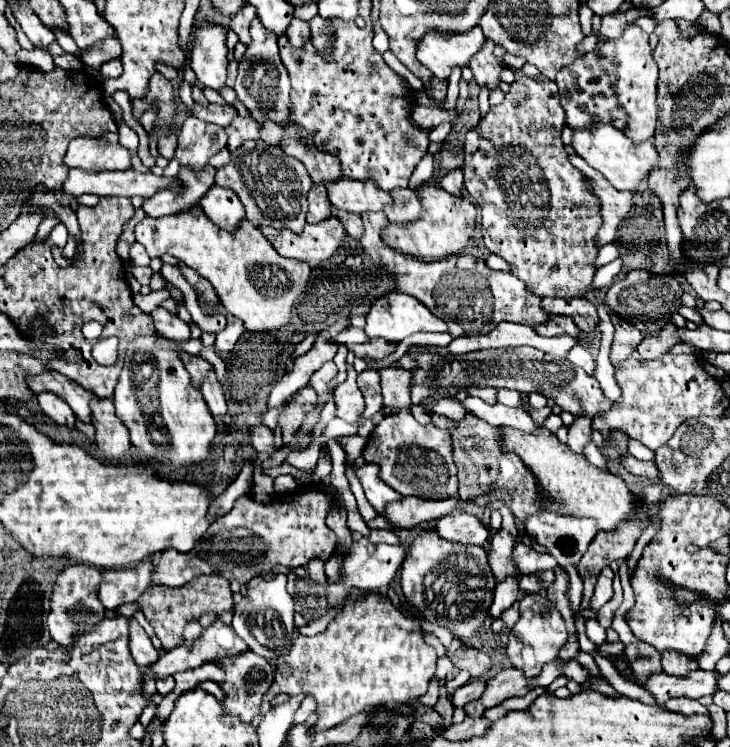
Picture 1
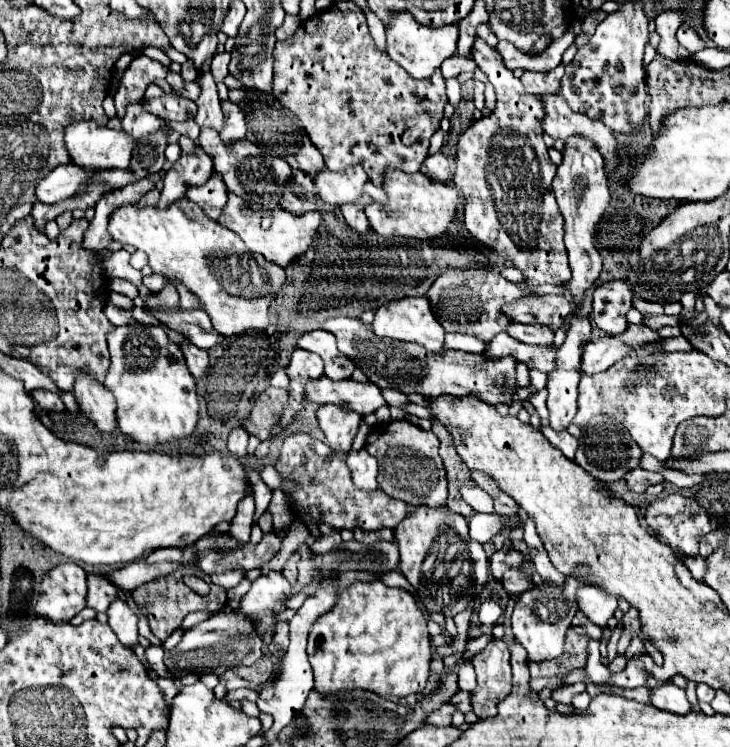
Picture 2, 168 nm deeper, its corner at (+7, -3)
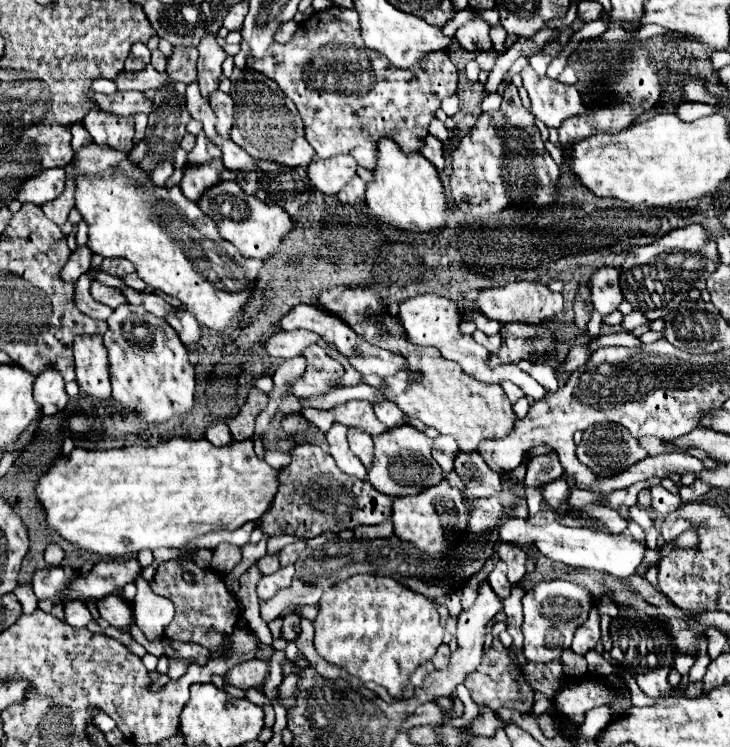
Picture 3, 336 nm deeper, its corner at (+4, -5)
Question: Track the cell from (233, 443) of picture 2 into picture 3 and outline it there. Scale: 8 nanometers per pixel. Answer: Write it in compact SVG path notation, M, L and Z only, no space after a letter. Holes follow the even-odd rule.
M218 422L218 424L210 426L210 428L206 430L206 438L208 438L214 446L220 446L220 448L234 442L234 440L232 440L232 434L228 432L228 426L226 426L224 422Z

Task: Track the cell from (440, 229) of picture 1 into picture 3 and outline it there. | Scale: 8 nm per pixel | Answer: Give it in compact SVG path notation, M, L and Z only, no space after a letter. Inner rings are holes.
M390 138L378 142L378 166L372 182L366 184L366 204L382 222L404 230L408 234L424 234L444 226L446 222L446 194L438 170L420 154L402 154Z

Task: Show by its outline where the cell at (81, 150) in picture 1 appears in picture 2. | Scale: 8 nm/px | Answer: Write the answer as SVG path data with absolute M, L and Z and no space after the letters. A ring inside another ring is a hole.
M79 120L71 122L65 128L65 144L75 164L87 170L113 170L113 168L127 168L133 152L133 140L123 130L111 130L105 124L97 124L95 120Z

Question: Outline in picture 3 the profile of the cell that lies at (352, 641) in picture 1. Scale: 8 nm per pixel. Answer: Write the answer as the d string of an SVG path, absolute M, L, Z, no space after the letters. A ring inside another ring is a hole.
M370 574L350 576L348 580L338 582L330 590L326 590L320 598L320 612L314 620L314 628L316 628L314 648L326 662L338 668L344 668L350 676L384 686L392 698L402 698L402 692L410 680L410 674L422 662L428 662L434 656L444 636L434 602L398 584L388 576L370 576Z

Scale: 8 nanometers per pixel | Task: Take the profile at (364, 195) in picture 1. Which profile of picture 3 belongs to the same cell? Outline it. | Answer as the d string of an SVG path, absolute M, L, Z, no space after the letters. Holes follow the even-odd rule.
M334 156L332 160L314 160L308 166L308 178L312 184L324 192L326 196L338 194L354 176L356 176L356 160L352 156Z

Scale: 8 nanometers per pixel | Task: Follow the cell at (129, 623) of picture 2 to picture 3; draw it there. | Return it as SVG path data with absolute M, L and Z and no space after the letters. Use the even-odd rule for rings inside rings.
M106 596L98 600L98 612L114 628L130 628L134 624L132 606L120 596Z

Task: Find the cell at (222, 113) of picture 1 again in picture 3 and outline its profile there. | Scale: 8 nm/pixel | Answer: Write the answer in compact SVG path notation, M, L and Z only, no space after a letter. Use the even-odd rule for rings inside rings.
M116 92L114 96L104 94L90 94L92 100L104 108L104 112L112 112L118 116L134 116L138 112L150 114L154 110L154 102L144 96L144 92Z

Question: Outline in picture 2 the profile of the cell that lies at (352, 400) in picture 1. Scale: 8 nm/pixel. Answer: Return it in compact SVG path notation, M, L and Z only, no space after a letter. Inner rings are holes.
M323 406L317 410L317 420L333 452L347 456L361 416L345 414L345 410L337 410L337 406Z

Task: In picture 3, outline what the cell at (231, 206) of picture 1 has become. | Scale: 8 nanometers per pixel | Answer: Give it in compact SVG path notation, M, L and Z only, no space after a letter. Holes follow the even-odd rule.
M212 160L200 166L190 166L184 170L184 178L180 182L180 188L184 192L186 198L198 202L200 196L204 196L204 192L208 192L208 188L216 186L222 182L222 172L224 172L224 164L222 160Z

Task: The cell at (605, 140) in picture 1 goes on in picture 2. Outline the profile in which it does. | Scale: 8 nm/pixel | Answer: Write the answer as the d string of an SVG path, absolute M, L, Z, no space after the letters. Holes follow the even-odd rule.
M559 92L541 94L539 100L543 102L543 112L545 112L541 124L549 136L561 138L561 140L565 140L573 134L593 138L593 142L597 142L597 146L605 158L605 164L609 168L613 168L621 162L615 154L615 136L603 122L597 122L597 120L589 118L587 114L573 112L569 108L569 104L565 102L565 98L561 98Z

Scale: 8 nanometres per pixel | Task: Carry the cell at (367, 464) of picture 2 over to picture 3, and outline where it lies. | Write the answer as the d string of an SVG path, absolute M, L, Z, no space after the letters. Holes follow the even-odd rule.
M350 428L348 430L348 444L350 444L350 450L360 458L364 468L366 470L372 468L372 450L374 450L372 438L358 428Z

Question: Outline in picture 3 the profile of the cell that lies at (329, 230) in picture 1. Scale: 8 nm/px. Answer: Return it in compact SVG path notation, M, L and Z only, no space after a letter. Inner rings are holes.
M220 182L212 186L200 200L198 206L206 216L210 216L220 230L220 236L224 240L230 240L244 258L258 258L258 260L268 260L284 240L284 236L294 228L294 220L290 214L276 206L276 204L266 204L258 200L256 196L246 194L236 182Z

